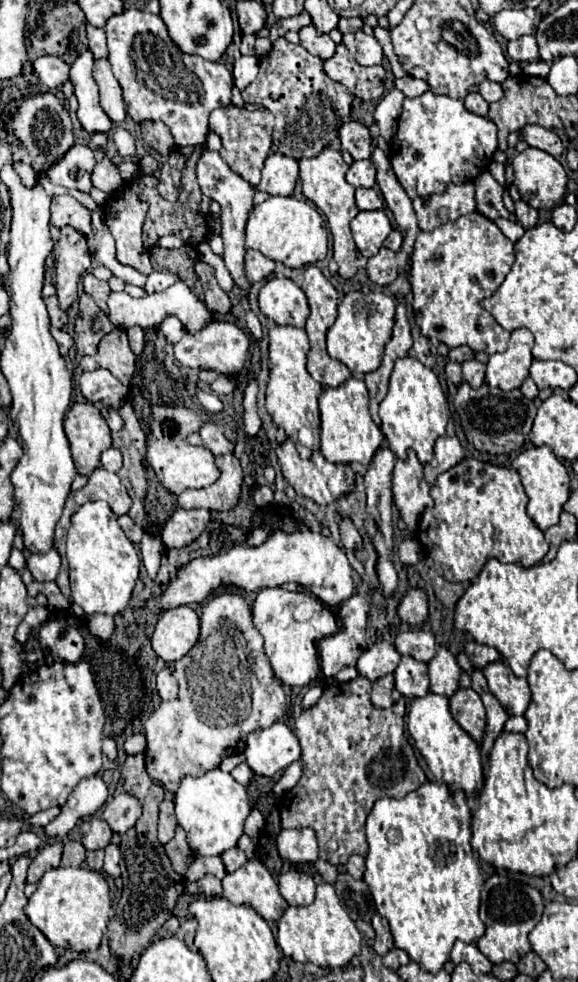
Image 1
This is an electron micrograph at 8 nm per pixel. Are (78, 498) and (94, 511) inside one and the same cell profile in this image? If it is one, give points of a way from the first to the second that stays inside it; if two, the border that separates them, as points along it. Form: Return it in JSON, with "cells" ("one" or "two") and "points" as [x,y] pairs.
{"cells":"two","points":[[67,559],[66,537],[70,528],[71,516],[83,504],[95,500],[104,500],[106,503],[109,503],[111,510],[118,517]]}

